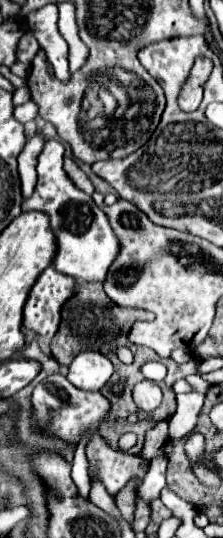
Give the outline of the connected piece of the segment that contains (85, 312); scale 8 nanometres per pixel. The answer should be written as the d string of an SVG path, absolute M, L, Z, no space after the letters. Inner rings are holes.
M79 282L77 286L77 294L63 306L63 320L61 320L61 326L59 326L59 332L55 334L55 338L51 340L51 354L53 358L61 364L61 366L69 366L73 356L77 356L79 352L83 350L95 350L95 352L101 352L103 356L107 356L113 364L115 364L115 370L117 370L117 376L129 376L129 394L121 394L121 396L113 396L113 418L115 420L121 420L123 426L125 426L125 432L131 430L131 424L125 422L125 416L133 410L133 400L131 400L131 388L133 384L137 384L139 380L143 380L143 374L141 374L141 366L149 360L161 360L151 348L145 348L145 346L135 346L131 340L129 340L129 332L131 332L131 326L137 322L137 320L151 320L153 314L151 312L145 312L145 310L137 310L137 308L121 308L117 304L113 304L105 292L103 292L103 286L99 282ZM121 346L127 346L133 354L135 354L135 362L131 366L125 366L117 360L117 350Z

